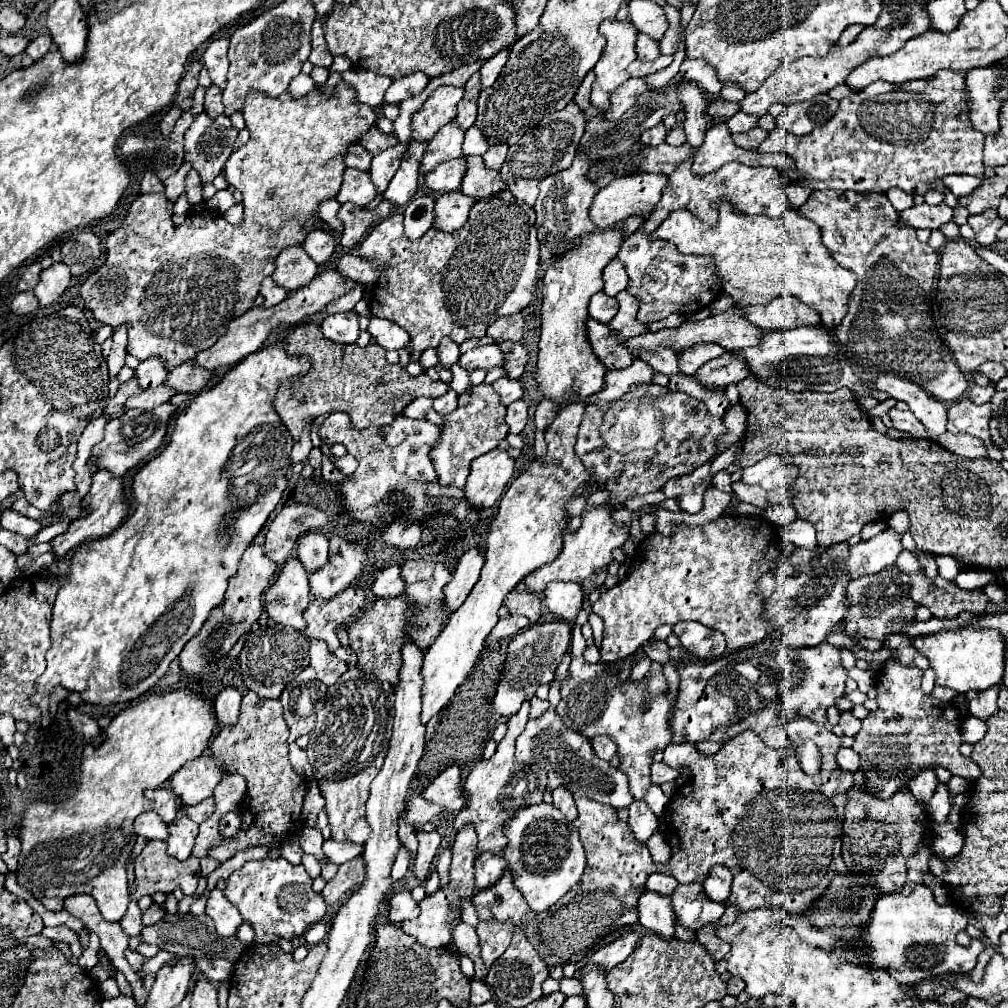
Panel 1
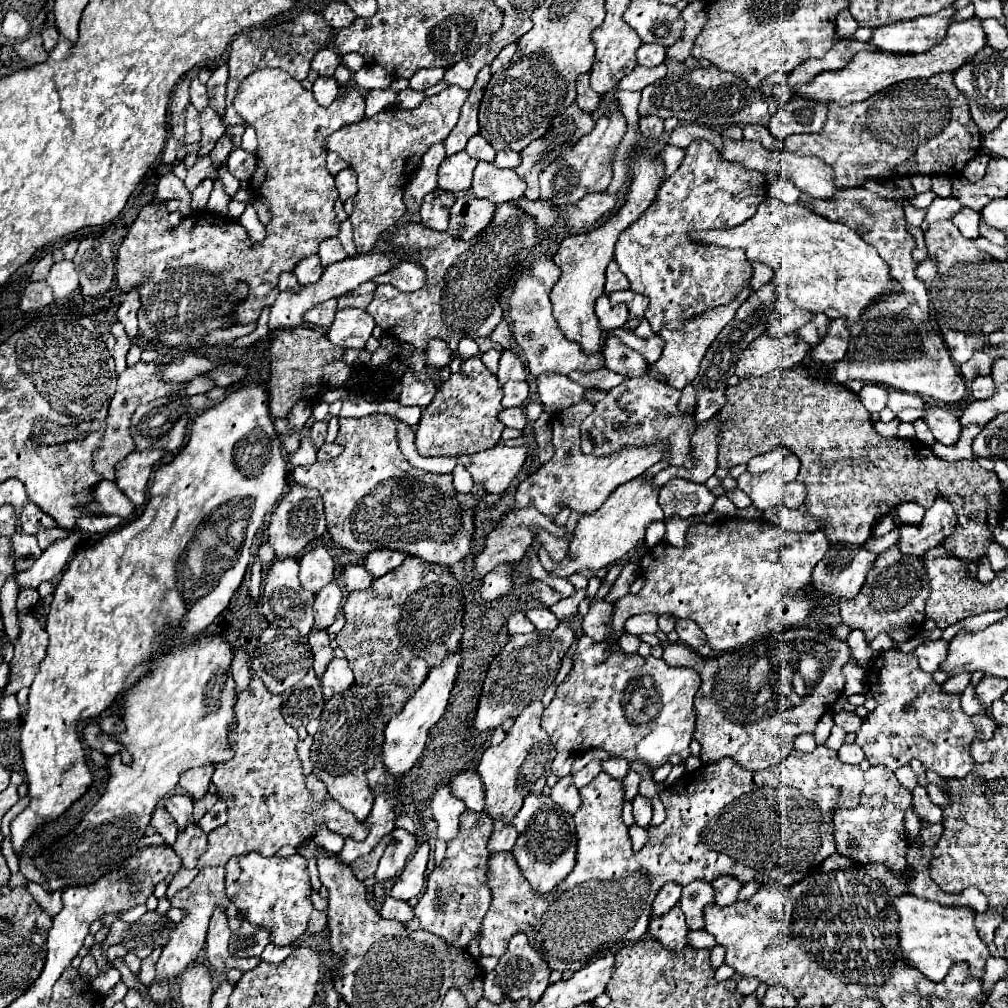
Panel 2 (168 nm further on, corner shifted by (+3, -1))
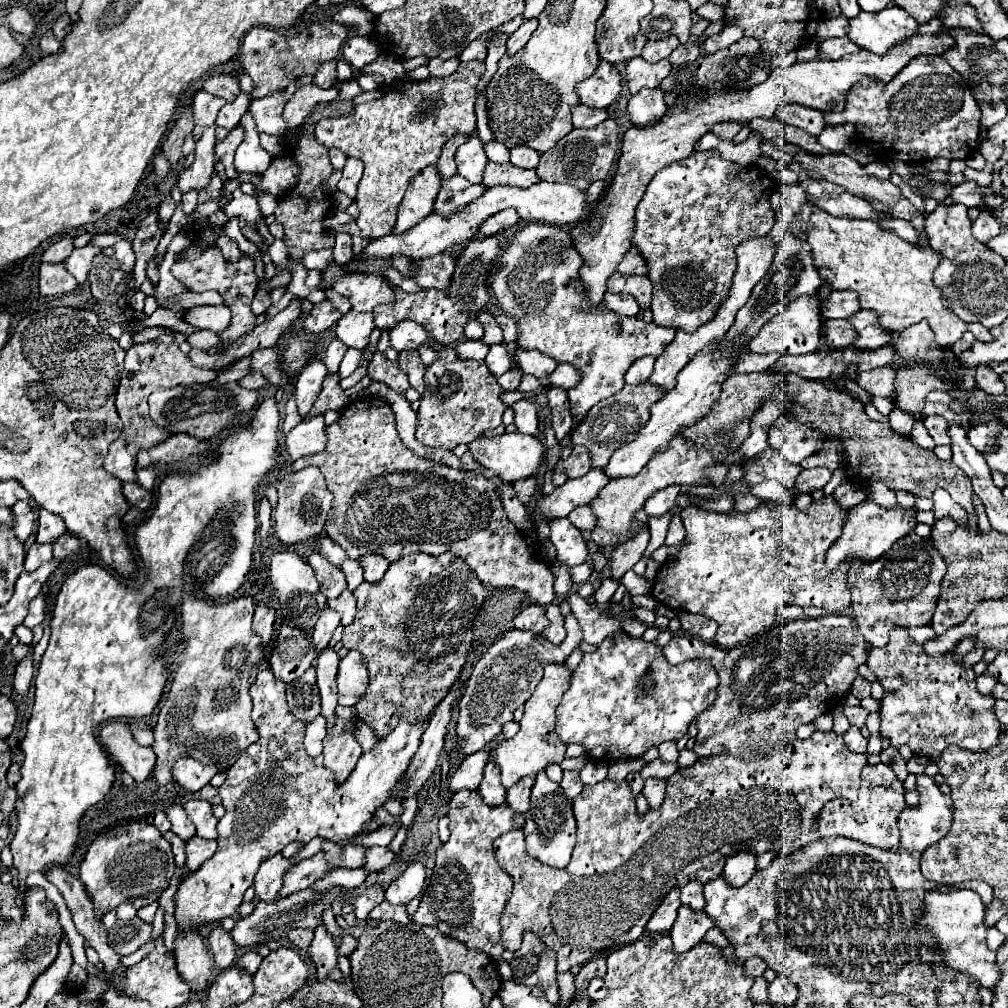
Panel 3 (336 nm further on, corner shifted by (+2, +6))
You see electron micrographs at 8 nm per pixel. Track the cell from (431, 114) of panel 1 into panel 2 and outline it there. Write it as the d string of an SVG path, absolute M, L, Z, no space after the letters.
M449 85L439 95L423 99L423 103L413 111L389 107L355 125L347 125L325 139L325 149L335 151L345 159L359 177L359 191L355 195L353 215L349 217L359 255L373 251L373 247L401 221L405 215L403 193L413 171L419 167L421 157L431 149L431 145L443 141L453 131L467 95L469 93L461 87Z

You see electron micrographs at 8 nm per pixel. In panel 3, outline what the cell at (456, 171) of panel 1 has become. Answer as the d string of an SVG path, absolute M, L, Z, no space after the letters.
M472 136L456 152L456 170L460 176L464 176L472 184L482 182L482 172L486 164L488 164L488 158L484 154L484 148L478 136Z

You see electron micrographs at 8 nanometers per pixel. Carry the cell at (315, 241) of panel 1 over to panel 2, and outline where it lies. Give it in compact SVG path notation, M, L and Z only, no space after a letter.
M325 239L319 247L319 257L321 257L321 265L329 267L331 263L343 261L343 257L347 257L347 253L339 239Z

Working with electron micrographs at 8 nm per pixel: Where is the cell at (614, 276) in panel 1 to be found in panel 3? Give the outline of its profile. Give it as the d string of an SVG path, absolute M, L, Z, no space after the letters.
M630 248L624 256L624 260L618 264L616 268L618 274L624 274L624 276L636 276L636 274L646 274L646 264L644 264L644 258L636 252L636 248Z

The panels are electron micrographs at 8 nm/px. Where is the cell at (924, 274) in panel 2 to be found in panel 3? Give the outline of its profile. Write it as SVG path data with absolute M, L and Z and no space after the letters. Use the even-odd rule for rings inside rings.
M782 186L778 192L772 194L770 208L774 212L780 212L782 208L790 208L794 212L790 230L800 242L808 242L812 246L812 260L820 278L828 282L832 290L858 292L860 308L874 310L880 318L878 324L884 330L904 330L924 318L934 330L936 342L944 348L960 340L966 330L970 330L978 340L990 340L990 332L982 324L962 322L956 314L942 306L942 294L932 282L938 256L930 248L908 244L894 234L880 230L878 224L872 220L834 218L812 204L800 186ZM804 206L810 206L812 214L808 226L802 230L800 212Z

